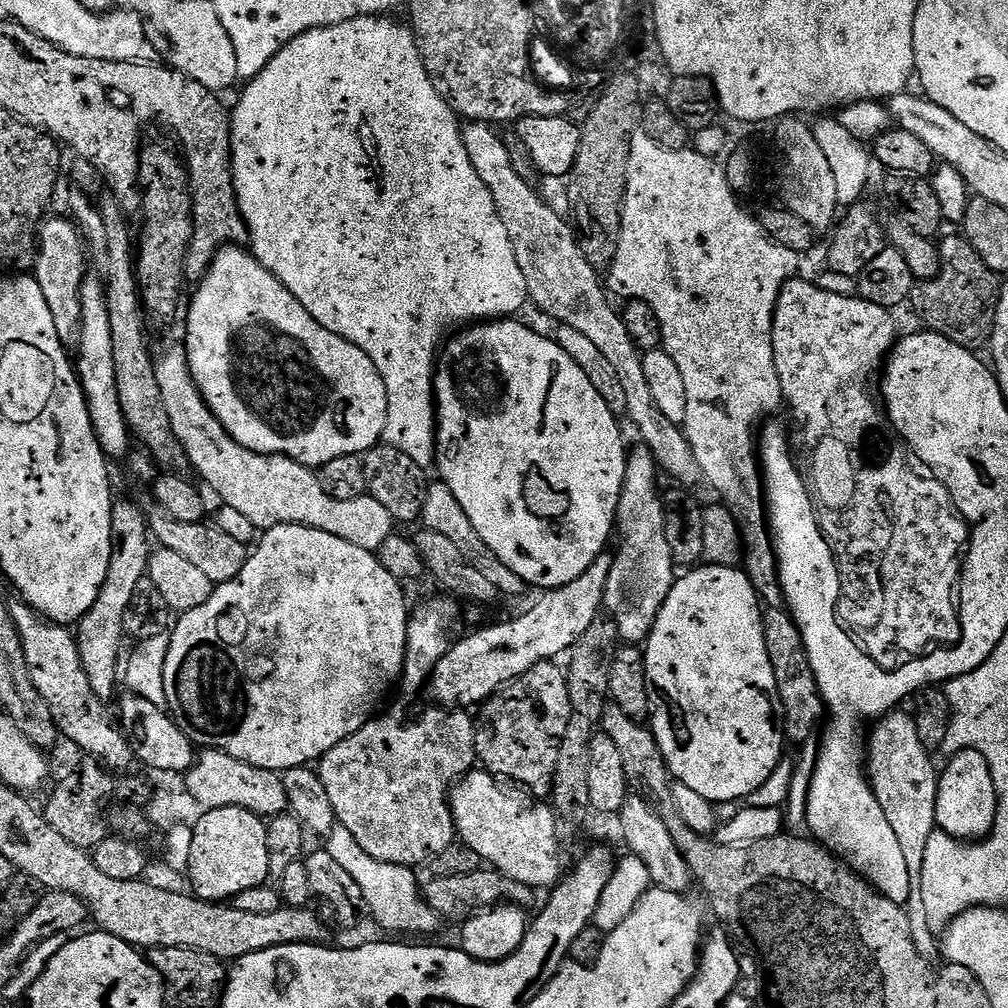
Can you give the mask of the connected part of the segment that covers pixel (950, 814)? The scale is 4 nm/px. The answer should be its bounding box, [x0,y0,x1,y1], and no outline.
[936,750,996,842]

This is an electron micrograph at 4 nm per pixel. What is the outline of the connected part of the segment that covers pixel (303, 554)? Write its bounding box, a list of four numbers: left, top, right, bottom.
[166,546,410,773]

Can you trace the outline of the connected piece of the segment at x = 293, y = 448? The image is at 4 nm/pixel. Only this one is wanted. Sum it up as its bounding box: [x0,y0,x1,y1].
[188,246,388,469]

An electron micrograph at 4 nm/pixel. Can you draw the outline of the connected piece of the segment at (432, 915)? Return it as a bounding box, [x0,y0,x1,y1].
[326,826,442,932]

